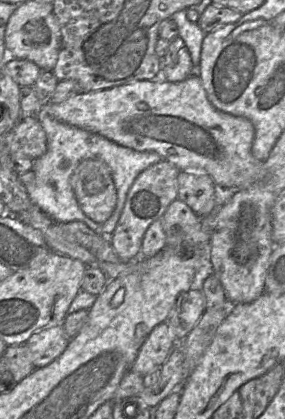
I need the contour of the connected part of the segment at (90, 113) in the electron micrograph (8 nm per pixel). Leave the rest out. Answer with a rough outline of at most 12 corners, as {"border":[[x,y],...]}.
{"border":[[201,79],[81,92],[43,112],[217,189],[265,179],[255,128]]}

